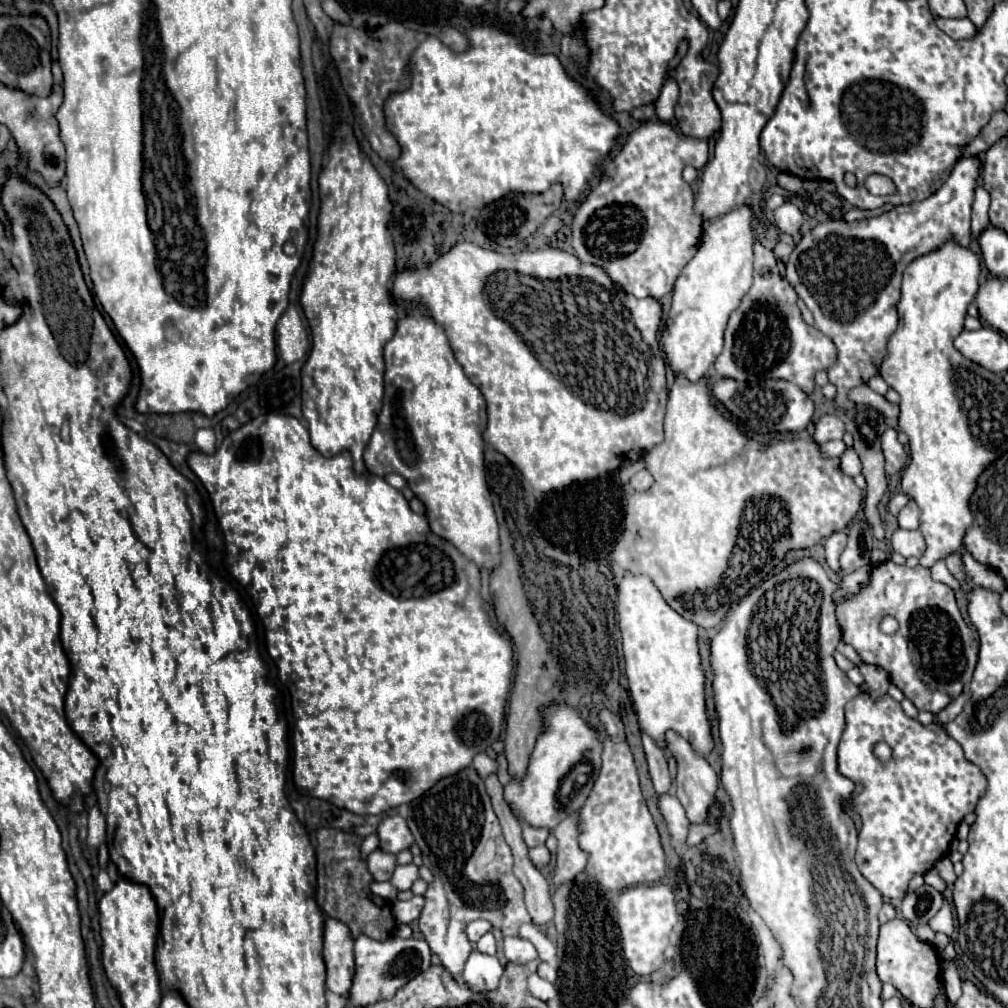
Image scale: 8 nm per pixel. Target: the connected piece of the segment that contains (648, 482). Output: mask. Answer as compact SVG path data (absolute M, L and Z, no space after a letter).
M640 470L640 472L630 480L630 484L632 484L636 490L646 490L646 488L652 486L652 482L654 482L654 478L650 476L648 470Z

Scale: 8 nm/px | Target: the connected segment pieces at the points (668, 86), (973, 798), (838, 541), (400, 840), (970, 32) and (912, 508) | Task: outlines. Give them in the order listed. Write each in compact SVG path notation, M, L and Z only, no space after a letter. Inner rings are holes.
M668 78L660 90L658 100L656 100L656 116L662 122L670 122L674 118L676 100L678 100L678 84L674 78Z
M862 692L858 698L846 704L844 716L846 726L838 744L838 772L850 778L854 784L862 784L860 794L856 794L848 806L862 820L856 864L862 876L876 890L880 890L882 896L890 900L904 898L910 878L914 874L926 874L942 856L946 856L960 820L974 810L980 794L984 794L984 774L980 774L980 770L976 770L976 766L972 766L972 762L964 758L960 744L954 738L948 738L942 726L938 726L936 722L922 726L918 720L908 718L902 712L900 702L892 700L888 694L882 700L874 702L868 692ZM880 740L888 742L892 748L892 758L888 762L880 762L872 754L874 744Z
M836 532L836 534L832 534L830 538L826 538L826 542L824 542L826 562L828 562L828 566L830 566L834 572L838 570L838 558L840 558L844 546L846 546L846 532Z
M402 816L384 818L378 826L378 836L380 836L380 848L392 854L408 850L414 842L412 832Z
M934 18L936 26L946 32L950 38L954 40L962 40L962 38L972 38L976 34L976 26L968 20L968 18L960 18L960 20L944 20L944 18Z
M910 500L898 514L898 524L904 530L918 530L918 520L920 520L920 510L914 500Z

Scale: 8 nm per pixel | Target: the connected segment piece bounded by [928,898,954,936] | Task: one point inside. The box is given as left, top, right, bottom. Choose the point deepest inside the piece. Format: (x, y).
(943, 922)

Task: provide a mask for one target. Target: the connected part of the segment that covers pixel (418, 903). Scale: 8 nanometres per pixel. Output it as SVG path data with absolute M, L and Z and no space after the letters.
M414 896L412 900L404 900L404 902L394 902L392 904L392 914L398 922L402 924L410 924L414 920L418 920L420 912L424 908L424 898L422 896Z

